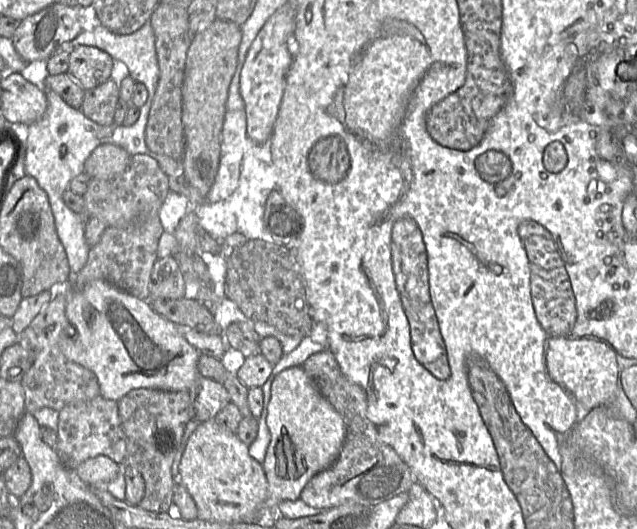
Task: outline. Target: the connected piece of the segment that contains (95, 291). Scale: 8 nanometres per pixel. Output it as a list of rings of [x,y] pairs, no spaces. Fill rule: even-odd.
[[[93,280],[80,290],[73,290],[73,287],[71,286],[71,291],[67,292],[65,314],[69,323],[74,326],[75,334],[73,336],[67,336],[66,332],[62,331],[59,341],[60,350],[68,360],[82,365],[96,375],[100,388],[100,395],[105,399],[118,401],[129,391],[137,388],[188,391],[196,378],[200,375],[198,371],[198,360],[201,353],[185,339],[183,333],[181,332],[181,327],[155,312],[147,300],[141,300],[133,295],[130,295],[105,280]]]

